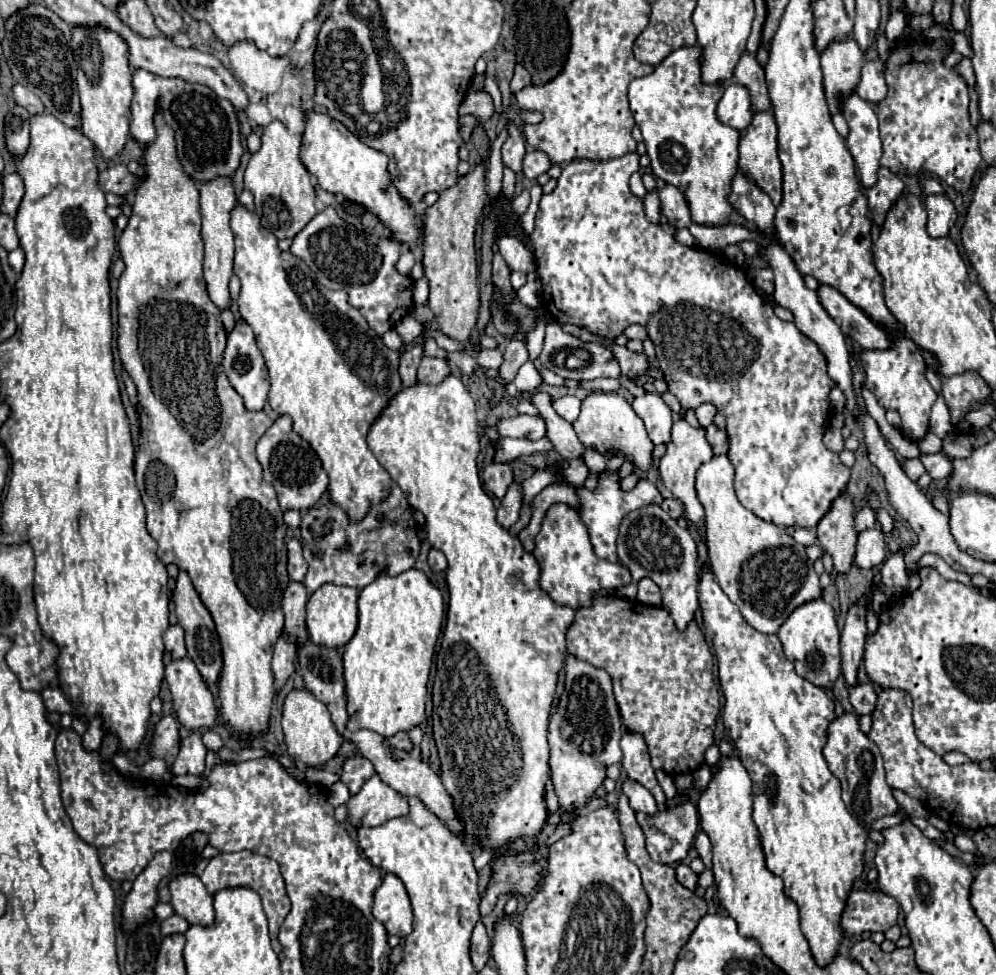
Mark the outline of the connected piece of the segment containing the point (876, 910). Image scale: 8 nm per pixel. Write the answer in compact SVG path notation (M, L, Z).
M853 890L841 914L841 930L849 936L863 932L885 932L897 922L899 904L883 892Z

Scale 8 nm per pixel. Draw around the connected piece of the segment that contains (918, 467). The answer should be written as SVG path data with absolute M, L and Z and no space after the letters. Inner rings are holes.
M905 458L905 460L903 460L903 470L905 470L905 474L907 474L913 482L917 482L917 478L925 472L925 466L923 466L923 462L921 462L919 458Z

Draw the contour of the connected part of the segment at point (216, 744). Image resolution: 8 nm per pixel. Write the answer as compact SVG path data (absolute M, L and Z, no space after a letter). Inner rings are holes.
M205 730L203 732L203 742L205 742L207 750L219 750L223 746L223 740L215 730Z

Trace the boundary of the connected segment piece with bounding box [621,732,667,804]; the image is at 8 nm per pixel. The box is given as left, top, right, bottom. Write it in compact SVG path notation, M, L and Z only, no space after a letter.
M627 732L621 738L621 750L623 750L623 760L621 766L625 768L627 776L635 782L639 782L641 786L645 786L657 800L657 804L665 804L667 798L655 778L655 770L651 766L649 760L649 752L647 752L647 744L639 734Z

